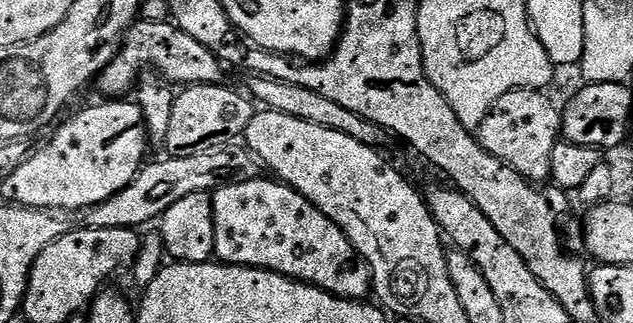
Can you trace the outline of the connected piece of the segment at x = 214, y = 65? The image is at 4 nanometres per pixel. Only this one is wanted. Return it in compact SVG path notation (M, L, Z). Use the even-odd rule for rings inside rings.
M135 22L134 26L122 36L118 55L97 76L96 84L106 97L126 97L135 90L139 82L138 74L151 67L163 80L174 85L193 85L195 83L222 83L223 60L214 55L196 37L188 37L173 22L147 23Z

